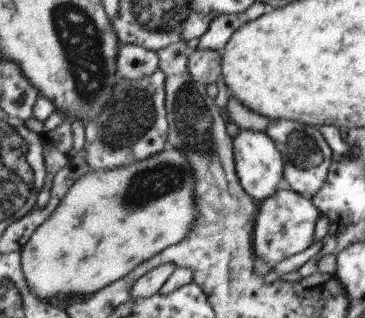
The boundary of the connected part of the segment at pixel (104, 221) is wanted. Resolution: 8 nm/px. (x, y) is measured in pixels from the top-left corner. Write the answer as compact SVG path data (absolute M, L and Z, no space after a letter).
M171 146L160 155L149 157L132 166L89 172L69 190L60 206L36 229L29 244L22 251L25 276L31 286L31 292L45 301L59 294L91 297L103 288L125 279L142 263L189 236L197 220L197 212L193 212L191 200L193 190L195 177L192 176L188 157Z

